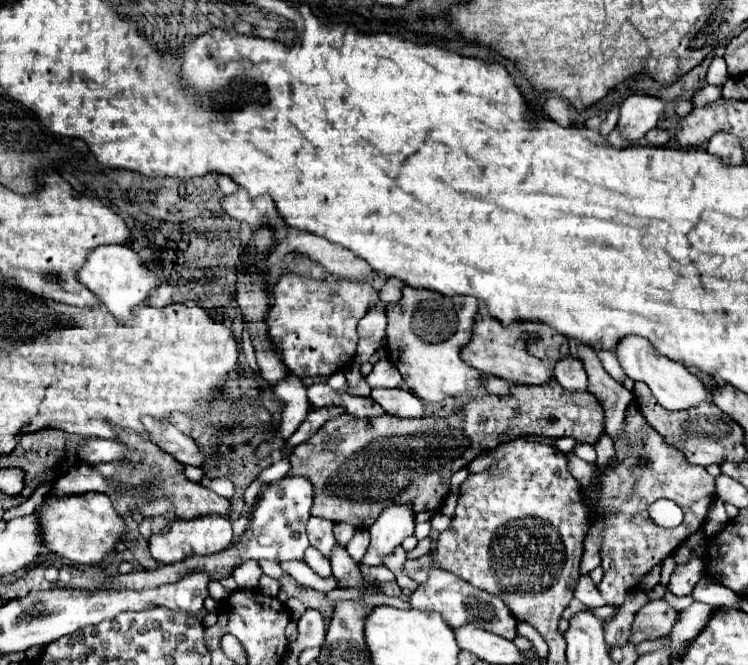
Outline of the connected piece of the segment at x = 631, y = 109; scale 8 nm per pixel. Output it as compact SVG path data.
M628 95L620 105L618 129L624 133L622 137L630 143L640 141L652 127L656 127L666 103L658 97L650 95Z

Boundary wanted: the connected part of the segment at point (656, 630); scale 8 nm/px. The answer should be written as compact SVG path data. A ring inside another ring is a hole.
M664 599L650 601L636 613L632 623L632 635L628 641L638 645L642 641L654 641L666 637L676 619L678 613L670 609L670 605Z

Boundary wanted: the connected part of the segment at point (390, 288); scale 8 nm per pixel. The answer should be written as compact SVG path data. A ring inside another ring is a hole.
M388 281L388 283L378 291L378 295L380 295L380 299L386 301L386 303L398 303L400 297L402 297L402 291L400 291L392 281Z

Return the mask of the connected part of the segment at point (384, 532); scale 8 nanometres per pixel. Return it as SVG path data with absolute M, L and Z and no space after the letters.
M400 503L388 505L380 513L376 523L368 529L372 541L362 563L382 565L382 557L390 555L396 545L400 545L408 535L414 533L414 517L416 513L412 511L412 505L400 505Z

